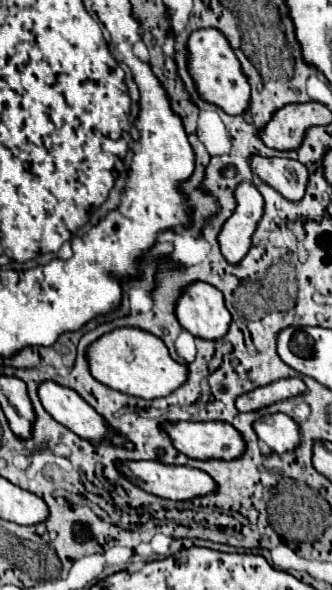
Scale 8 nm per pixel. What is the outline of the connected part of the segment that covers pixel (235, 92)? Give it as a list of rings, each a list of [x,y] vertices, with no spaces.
[[[214,27],[194,31],[188,39],[188,51],[190,51],[188,59],[190,75],[196,81],[202,99],[218,105],[228,115],[242,115],[250,107],[250,83],[242,73],[242,65],[234,55],[234,49],[230,47],[226,35]]]

